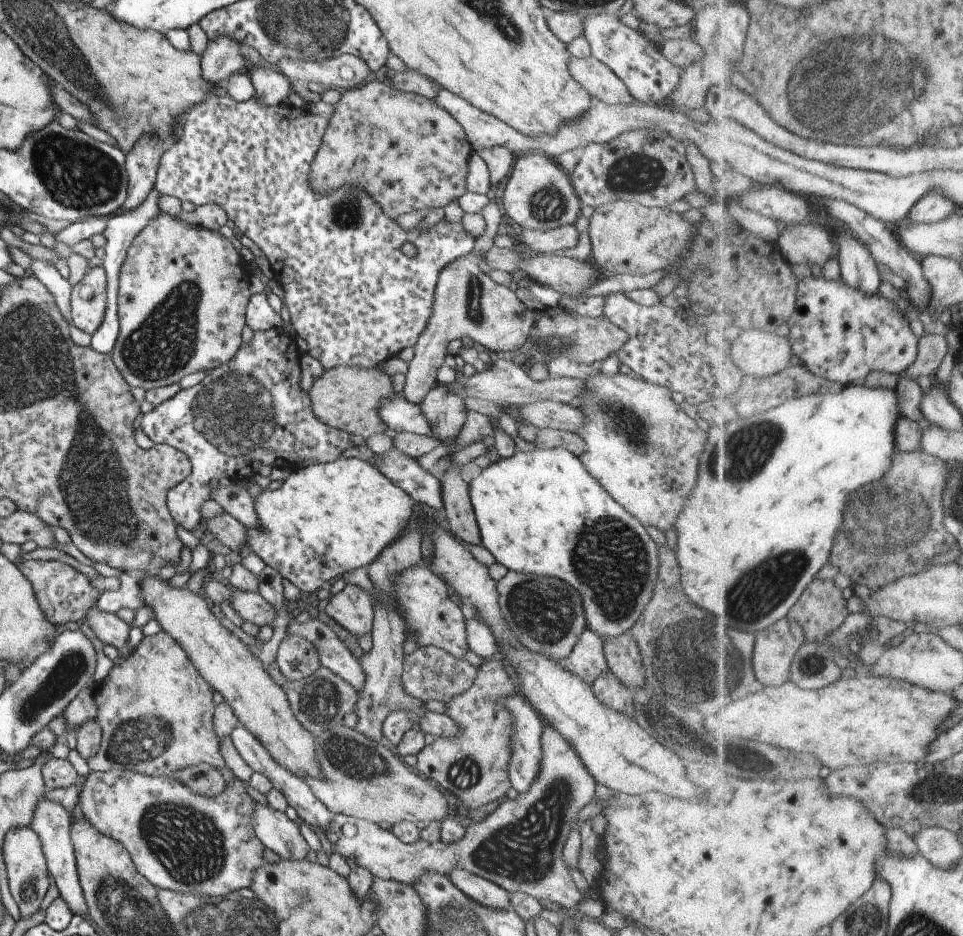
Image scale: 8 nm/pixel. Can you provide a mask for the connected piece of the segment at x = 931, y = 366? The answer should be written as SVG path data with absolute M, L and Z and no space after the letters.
M926 334L920 337L917 360L904 371L904 376L914 381L919 376L928 376L933 379L935 372L941 368L945 354L947 354L945 338L937 334Z

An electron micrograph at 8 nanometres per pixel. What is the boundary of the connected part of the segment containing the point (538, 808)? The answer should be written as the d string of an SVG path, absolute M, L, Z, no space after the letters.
M543 724L540 732L540 761L536 779L533 779L525 792L517 793L513 799L506 797L484 819L468 824L464 828L464 836L456 843L445 844L439 839L404 843L391 831L381 829L377 823L362 821L339 813L332 818L325 835L334 852L343 856L345 860L354 858L355 862L351 861L352 866L359 865L366 868L373 878L379 877L384 881L413 885L425 873L435 873L448 878L448 874L453 869L463 869L472 875L494 882L508 893L525 893L539 901L549 900L560 908L575 908L577 902L583 897L599 900L604 905L591 888L587 895L580 892L561 858L564 842L575 824L579 810L585 804L589 804L593 798L595 784L596 780L587 772L574 748L570 747L569 741L555 732L551 726Z

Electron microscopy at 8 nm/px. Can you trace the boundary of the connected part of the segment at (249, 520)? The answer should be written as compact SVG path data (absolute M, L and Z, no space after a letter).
M232 482L229 486L219 486L215 492L210 492L210 498L247 529L260 530L254 502L246 490L238 488Z

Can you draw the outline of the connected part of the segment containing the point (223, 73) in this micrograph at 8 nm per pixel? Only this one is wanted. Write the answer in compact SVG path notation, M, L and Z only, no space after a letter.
M217 37L215 40L208 40L206 49L200 54L200 75L211 87L225 84L225 80L233 73L243 71L245 61L244 50L229 37Z

